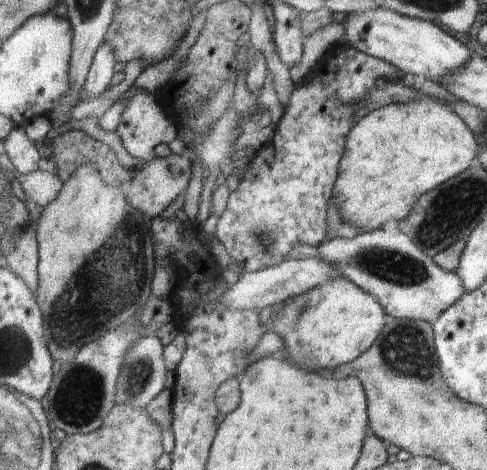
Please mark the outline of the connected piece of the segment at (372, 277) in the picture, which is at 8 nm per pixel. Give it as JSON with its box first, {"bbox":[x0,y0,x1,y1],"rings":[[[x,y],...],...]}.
{"bbox":[317,226,466,324],"rings":[[[396,226],[392,232],[380,227],[352,238],[330,237],[317,246],[317,258],[331,267],[332,279],[348,279],[379,299],[389,319],[418,319],[433,324],[466,292],[455,272],[445,271]]]}

